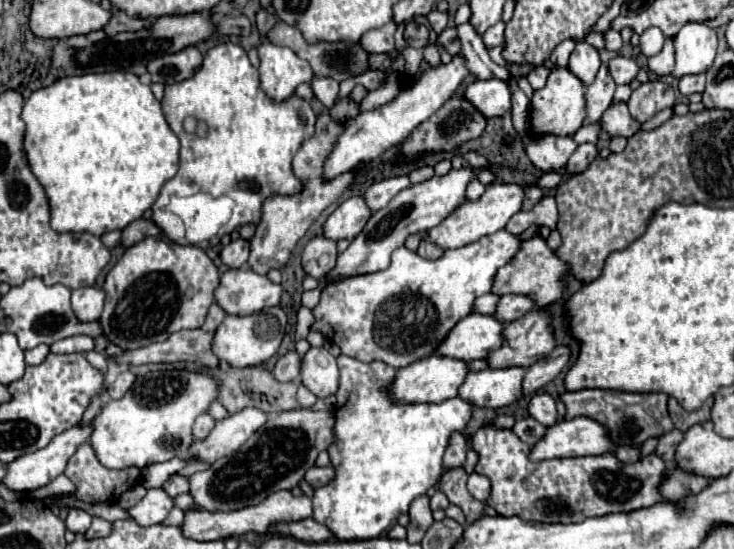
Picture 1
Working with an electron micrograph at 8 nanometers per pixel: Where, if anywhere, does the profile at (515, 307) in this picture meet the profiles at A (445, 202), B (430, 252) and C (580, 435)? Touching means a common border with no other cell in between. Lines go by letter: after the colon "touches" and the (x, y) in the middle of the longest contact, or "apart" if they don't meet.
A: apart
B: apart
C: apart

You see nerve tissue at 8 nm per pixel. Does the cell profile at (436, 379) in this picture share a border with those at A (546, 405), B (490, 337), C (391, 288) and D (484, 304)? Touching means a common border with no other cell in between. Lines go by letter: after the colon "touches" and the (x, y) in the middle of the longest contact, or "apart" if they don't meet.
A: apart
B: touches (450, 357)
C: touches (414, 362)
D: apart

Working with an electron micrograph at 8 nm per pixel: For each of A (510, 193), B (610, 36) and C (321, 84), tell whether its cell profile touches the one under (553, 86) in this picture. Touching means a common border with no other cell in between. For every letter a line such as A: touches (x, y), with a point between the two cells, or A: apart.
A: apart
B: apart
C: apart

